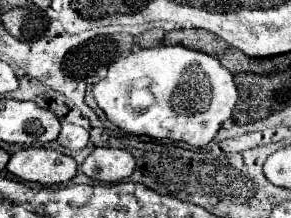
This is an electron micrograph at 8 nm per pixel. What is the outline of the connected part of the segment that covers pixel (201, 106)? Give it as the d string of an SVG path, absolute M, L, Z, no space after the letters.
M185 46L137 48L121 56L93 88L93 96L105 116L123 132L183 140L195 148L203 148L215 138L239 98L233 74L215 56Z

